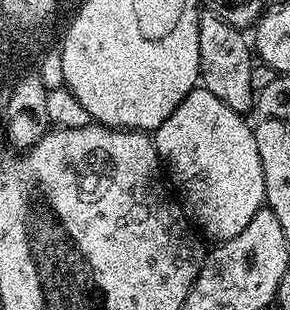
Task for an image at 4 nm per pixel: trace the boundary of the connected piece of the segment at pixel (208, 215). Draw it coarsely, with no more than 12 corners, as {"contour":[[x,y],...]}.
{"contour":[[191,92],[156,155],[205,239],[265,205],[249,119]]}

